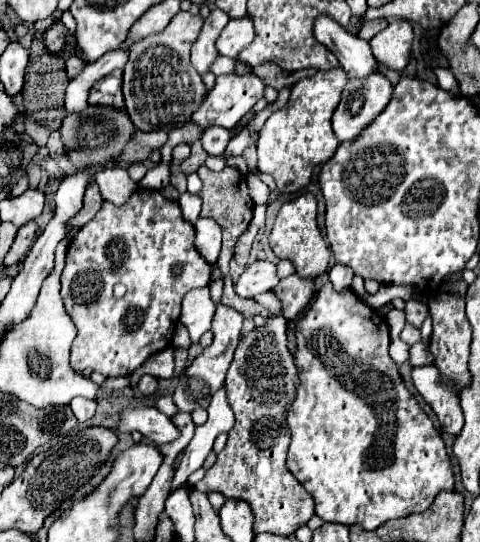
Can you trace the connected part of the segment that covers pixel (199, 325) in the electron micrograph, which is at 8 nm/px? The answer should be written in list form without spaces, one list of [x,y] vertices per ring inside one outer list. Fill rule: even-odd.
[[[208,288],[192,290],[190,294],[186,294],[186,298],[182,302],[180,322],[188,328],[192,344],[198,344],[200,336],[206,330],[210,330],[210,318],[212,316],[214,316],[214,302],[210,300]]]

